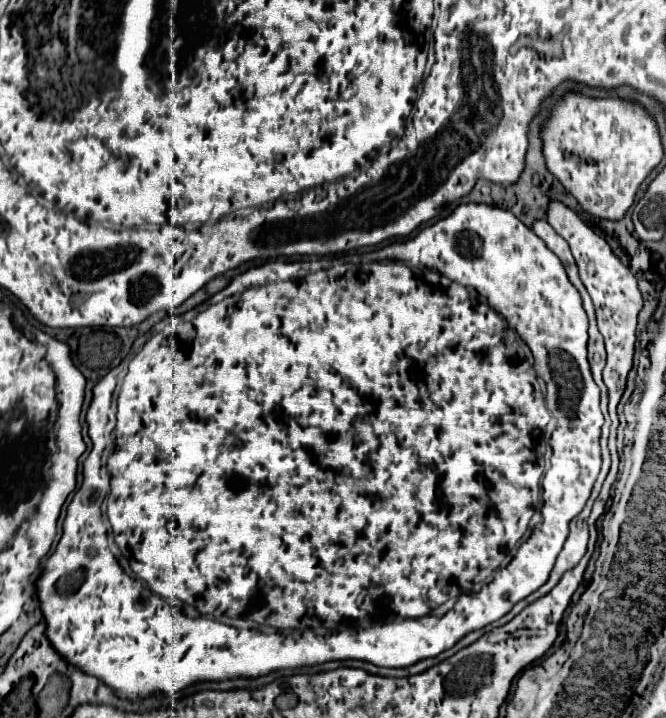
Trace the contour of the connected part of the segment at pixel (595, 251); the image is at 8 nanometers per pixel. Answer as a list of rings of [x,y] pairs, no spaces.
[[[550,200],[548,208],[546,208],[546,220],[550,226],[554,226],[554,230],[566,238],[566,242],[570,244],[572,256],[578,264],[580,270],[580,280],[584,284],[584,288],[588,290],[594,308],[596,308],[596,318],[598,318],[598,330],[604,336],[604,344],[606,344],[606,352],[608,352],[608,362],[604,368],[604,384],[608,386],[608,396],[610,396],[610,418],[612,418],[612,426],[610,426],[610,440],[608,440],[608,448],[612,454],[612,466],[610,472],[602,484],[600,496],[596,498],[594,506],[592,506],[592,514],[590,514],[590,524],[594,526],[594,522],[602,516],[604,512],[604,504],[608,500],[612,482],[616,480],[618,474],[618,452],[616,452],[616,428],[618,428],[618,416],[616,416],[616,406],[620,402],[620,396],[624,394],[626,388],[626,378],[628,372],[632,370],[632,358],[634,358],[634,344],[636,344],[636,326],[638,326],[638,312],[644,306],[638,282],[634,278],[634,274],[630,272],[628,266],[624,266],[620,262],[620,258],[612,252],[612,248],[608,246],[608,242],[598,236],[588,224],[584,224],[576,212],[572,212],[568,206],[564,206],[560,200]]]

